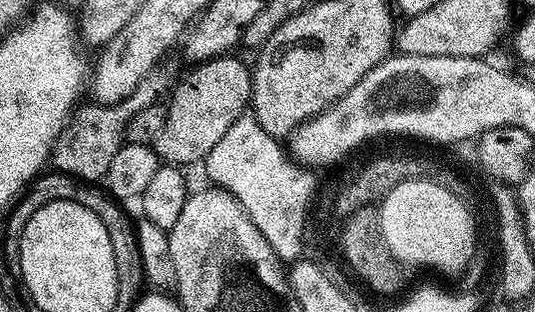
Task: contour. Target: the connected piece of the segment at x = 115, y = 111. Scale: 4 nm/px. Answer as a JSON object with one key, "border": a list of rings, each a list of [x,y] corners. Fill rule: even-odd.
{"border":[[[160,64],[147,73],[145,80],[141,80],[141,84],[137,84],[137,88],[133,88],[133,92],[125,96],[125,100],[106,104],[90,104],[91,106],[80,105],[67,129],[55,144],[53,151],[53,166],[55,162],[57,168],[55,170],[82,180],[84,183],[85,181],[93,182],[89,184],[97,183],[95,181],[98,178],[99,181],[106,179],[109,163],[112,162],[113,156],[117,156],[119,149],[125,145],[127,126],[143,108],[156,105],[162,99],[159,97],[163,93],[164,97],[172,89],[176,81],[174,78],[175,74],[167,67],[167,64]]]}

